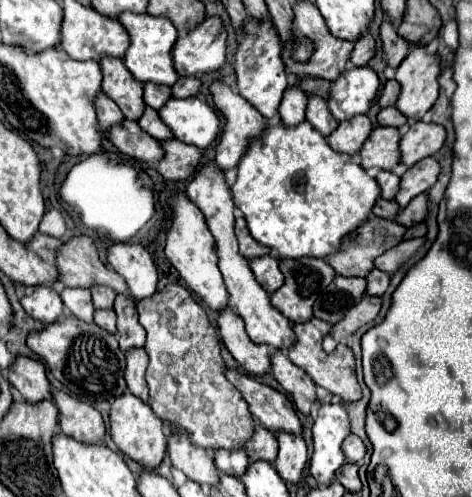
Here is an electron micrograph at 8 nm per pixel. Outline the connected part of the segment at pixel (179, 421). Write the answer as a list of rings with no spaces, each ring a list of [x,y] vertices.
[[[168,284],[154,298],[138,300],[136,308],[140,314],[140,324],[148,332],[144,346],[150,356],[146,382],[150,386],[154,414],[164,422],[172,424],[172,428],[186,430],[190,440],[200,448],[244,448],[244,442],[252,436],[256,418],[250,414],[236,388],[232,388],[232,384],[224,378],[226,364],[220,356],[220,342],[202,306],[196,304],[196,300],[184,286]]]

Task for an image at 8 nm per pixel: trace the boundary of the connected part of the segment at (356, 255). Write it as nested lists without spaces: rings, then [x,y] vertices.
[[[370,216],[368,220],[364,220],[364,224],[360,224],[360,228],[356,228],[356,232],[350,232],[344,238],[344,244],[332,256],[326,256],[326,262],[340,276],[362,276],[364,278],[364,276],[368,276],[368,272],[374,270],[374,258],[384,254],[386,250],[394,248],[396,244],[400,244],[404,232],[406,232],[406,228],[396,224],[394,220],[384,220],[384,218]]]

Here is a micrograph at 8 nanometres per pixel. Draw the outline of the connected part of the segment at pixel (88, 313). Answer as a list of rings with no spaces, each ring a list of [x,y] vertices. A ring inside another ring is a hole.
[[[64,288],[60,294],[64,306],[70,308],[70,312],[84,322],[92,322],[94,318],[94,304],[90,298],[90,290],[84,288]]]

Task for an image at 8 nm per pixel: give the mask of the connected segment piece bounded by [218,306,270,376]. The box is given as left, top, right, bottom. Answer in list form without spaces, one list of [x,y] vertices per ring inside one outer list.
[[[224,306],[218,316],[218,330],[224,346],[236,358],[236,362],[248,374],[264,374],[270,368],[270,348],[266,344],[254,344],[244,330],[244,320],[230,308]]]

